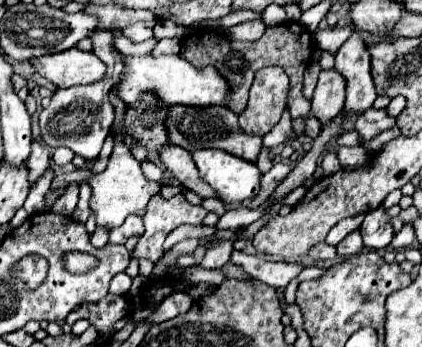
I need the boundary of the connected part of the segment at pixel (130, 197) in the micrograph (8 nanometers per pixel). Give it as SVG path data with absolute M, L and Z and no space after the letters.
M110 90L108 92L108 100L110 104L114 106L114 112L116 112L116 118L114 118L114 150L112 150L112 156L108 160L108 166L104 172L96 174L92 180L90 180L90 186L92 186L92 200L90 200L90 208L96 212L96 222L98 226L104 226L104 228L114 228L118 224L122 224L122 220L128 216L128 214L140 214L144 216L144 210L146 210L146 204L148 200L160 192L160 184L158 182L150 182L144 178L142 170L140 170L140 162L132 156L132 152L128 150L126 146L126 132L124 132L124 118L126 118L126 112L128 112L128 104L118 98L116 90Z

